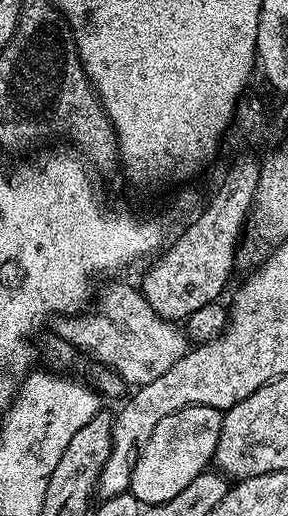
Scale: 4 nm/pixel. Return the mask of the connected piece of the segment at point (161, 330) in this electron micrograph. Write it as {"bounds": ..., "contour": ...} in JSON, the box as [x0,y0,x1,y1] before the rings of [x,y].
{"bounds":[63,282,187,388],"contour":[[[115,282],[99,298],[96,314],[84,313],[66,319],[63,330],[72,343],[77,342],[100,363],[100,367],[113,371],[131,388],[138,388],[157,380],[157,376],[169,372],[177,360],[187,354],[187,335],[176,323],[165,320],[149,308],[142,289],[125,282]]]}

